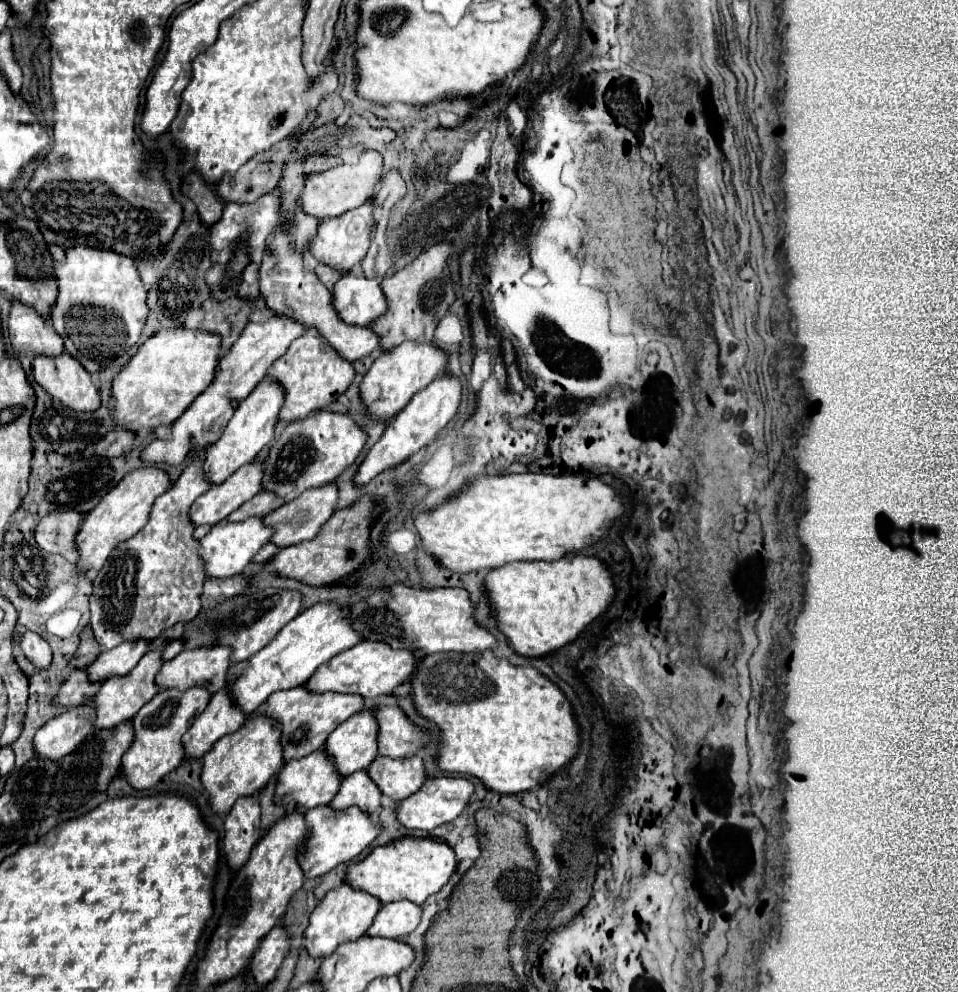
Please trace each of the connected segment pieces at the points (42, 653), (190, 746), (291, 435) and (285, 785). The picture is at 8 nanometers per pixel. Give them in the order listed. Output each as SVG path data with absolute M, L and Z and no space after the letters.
M25 632L21 638L21 648L25 652L25 656L29 658L29 662L37 668L37 670L47 670L53 662L53 652L51 646L47 644L47 640L35 632Z
M215 692L207 708L193 720L187 736L183 736L187 758L201 758L213 746L213 742L225 734L235 732L245 722L245 718L247 714L227 700L227 692Z
M319 410L313 416L291 422L279 440L269 448L265 462L263 490L271 490L285 502L297 498L309 488L333 482L347 466L355 462L367 442L367 432L359 424L341 412Z
M317 750L301 760L291 760L283 766L283 770L279 772L275 800L279 804L287 804L287 796L291 796L297 806L303 806L307 810L321 806L321 804L329 804L335 798L335 794L339 792L341 780L343 780L343 776L339 776L331 756L325 750Z

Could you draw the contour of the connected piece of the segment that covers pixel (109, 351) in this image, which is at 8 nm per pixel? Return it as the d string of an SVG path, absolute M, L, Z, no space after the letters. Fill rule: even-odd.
M75 246L67 250L65 262L55 262L59 284L57 306L51 312L51 324L63 336L65 350L89 372L101 372L123 350L139 342L145 326L147 290L131 258L97 248Z

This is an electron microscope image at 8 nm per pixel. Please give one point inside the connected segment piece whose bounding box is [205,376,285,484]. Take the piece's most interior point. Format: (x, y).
(252, 427)

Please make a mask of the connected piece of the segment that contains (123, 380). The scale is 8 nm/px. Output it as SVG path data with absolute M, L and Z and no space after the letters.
M183 326L161 330L145 340L137 354L113 380L115 424L133 432L157 428L159 424L173 424L195 400L195 396L199 396L215 380L219 348L219 336Z

